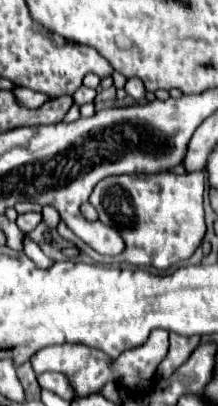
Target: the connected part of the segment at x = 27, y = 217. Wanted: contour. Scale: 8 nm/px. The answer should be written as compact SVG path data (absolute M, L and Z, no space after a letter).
M26 212L26 214L20 214L16 224L18 228L24 232L24 234L30 234L42 220L42 214L34 214L34 212Z

